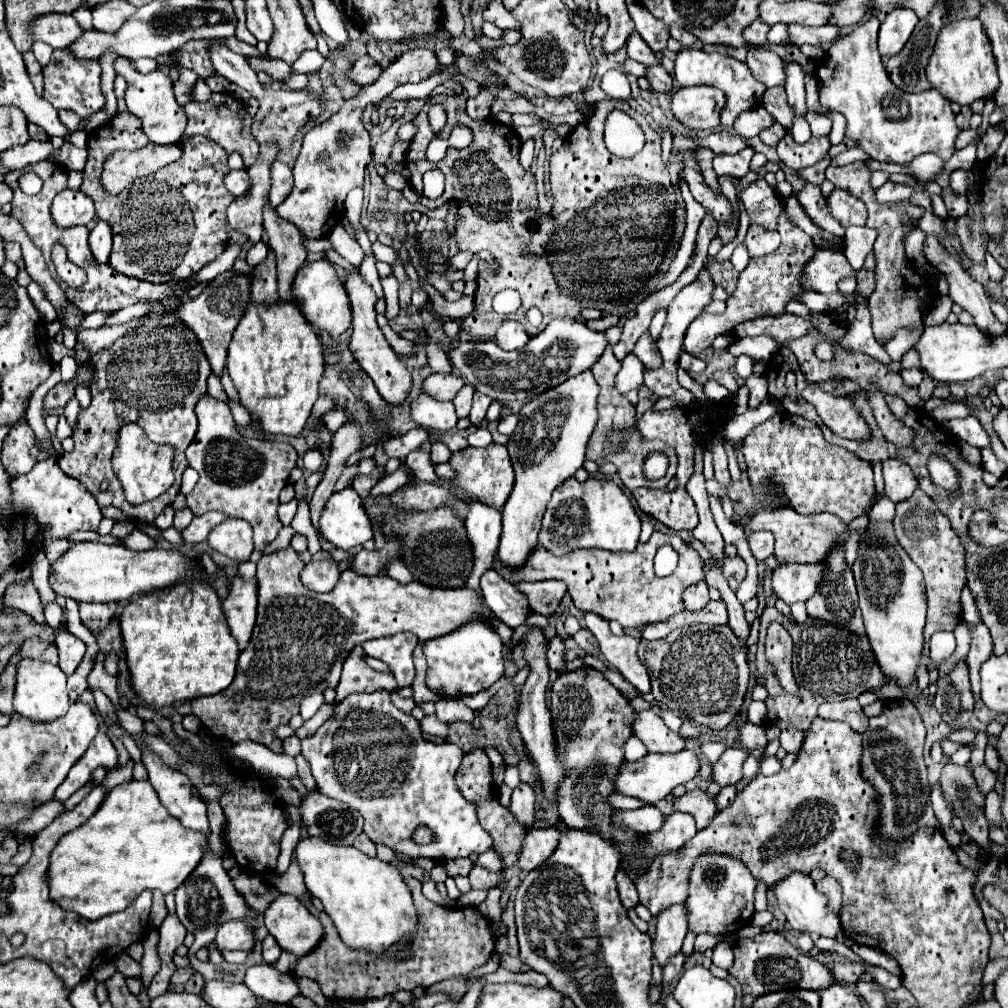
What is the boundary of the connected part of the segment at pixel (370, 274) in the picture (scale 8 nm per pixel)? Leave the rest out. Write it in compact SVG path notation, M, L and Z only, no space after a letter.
M369 254L365 258L365 262L361 264L359 268L363 280L367 280L367 284L373 288L373 292L377 294L377 298L383 298L383 288L381 288L381 280L379 280L379 274L377 274L377 268L375 268L375 258Z

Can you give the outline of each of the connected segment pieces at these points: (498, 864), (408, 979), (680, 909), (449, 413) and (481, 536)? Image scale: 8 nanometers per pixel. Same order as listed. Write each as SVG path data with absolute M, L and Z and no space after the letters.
M495 848L483 852L483 854L479 856L479 862L477 862L477 864L479 864L479 866L485 866L485 868L491 868L491 870L503 870L503 860L501 860L501 856L497 854Z
M415 878L405 880L413 892L415 908L419 912L419 926L413 942L403 942L391 948L389 958L379 960L365 952L351 952L337 934L335 924L325 912L319 912L319 920L325 926L321 944L307 956L299 958L295 968L297 978L315 980L323 994L331 1000L369 1000L383 998L397 990L413 990L417 986L433 986L435 982L449 980L453 976L467 976L477 966L485 964L495 950L495 940L505 936L505 926L499 924L499 932L491 930L491 924L475 908L445 908L429 902L421 892L421 882Z
M677 904L657 916L657 934L653 940L653 954L661 966L681 950L687 934L687 904Z
M421 394L417 400L411 402L411 412L413 420L429 432L447 432L455 428L459 420L453 402L441 402L427 394Z
M443 486L443 488L447 488L447 492L451 492L451 496L455 496L457 500L467 500L469 512L465 518L465 526L467 526L467 534L475 554L475 564L473 564L471 576L467 578L467 588L481 594L479 578L485 570L491 568L493 556L499 546L501 510L491 508L487 504L479 504L479 500L471 500L461 488L455 488L455 486Z

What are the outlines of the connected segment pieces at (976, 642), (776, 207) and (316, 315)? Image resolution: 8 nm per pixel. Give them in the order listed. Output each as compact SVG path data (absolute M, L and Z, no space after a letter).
M971 624L971 648L967 654L967 664L971 672L971 690L974 700L980 700L980 675L981 664L991 656L991 636L987 626L983 624Z
M757 180L749 188L745 188L741 192L741 202L745 204L745 210L749 212L751 224L759 224L769 230L777 228L777 218L783 210L783 202L777 190L767 186L765 180Z
M327 258L305 264L297 272L297 278L295 278L295 284L293 284L293 294L297 296L299 308L305 314L305 318L311 322L313 328L323 328L337 340L351 326L349 296L343 288L343 282L339 280L339 276L335 272L335 266Z

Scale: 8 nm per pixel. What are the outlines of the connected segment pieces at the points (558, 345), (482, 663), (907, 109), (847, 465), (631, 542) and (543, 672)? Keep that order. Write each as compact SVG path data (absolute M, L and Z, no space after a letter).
M575 318L553 320L541 334L533 336L523 350L501 350L493 340L489 342L461 342L459 348L451 350L453 364L459 374L483 394L493 400L513 400L527 402L547 388L561 384L563 380L589 370L605 352L609 340L605 332L595 332L585 326L585 322Z
M483 620L463 624L453 634L423 644L427 656L427 686L441 696L457 698L487 690L503 676L503 644L497 632Z
M869 18L851 34L831 44L823 64L815 70L821 106L845 116L845 134L873 160L909 164L921 154L937 154L949 160L955 152L953 144L959 134L951 104L933 88L919 94L907 94L895 88L877 50L877 30L879 20Z
M779 410L775 416L753 428L753 432L745 438L743 452L755 498L775 508L775 500L765 494L765 490L773 484L779 486L799 514L829 512L847 524L861 516L875 494L873 466L869 462L841 446L831 446L815 422L793 416L785 410Z
M571 478L555 490L543 518L539 542L557 556L579 548L633 552L639 542L639 532L639 514L635 512L625 492L613 480L589 478L587 482L577 482L575 478Z
M531 628L527 632L527 640L525 640L525 658L531 666L531 674L523 684L521 696L519 696L519 708L517 708L517 728L523 736L523 742L527 746L527 752L531 754L537 770L539 770L539 778L543 784L543 796L549 800L557 800L557 788L563 782L563 762L559 760L557 754L557 742L553 738L553 726L551 726L551 712L545 704L545 690L547 690L547 682L549 682L549 664L547 664L547 640L541 634L539 628Z

